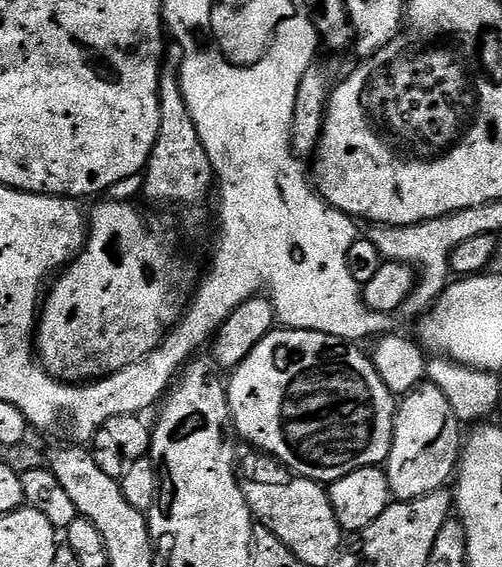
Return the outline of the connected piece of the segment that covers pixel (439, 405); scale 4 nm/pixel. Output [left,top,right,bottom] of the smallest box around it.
[387,384,463,502]

